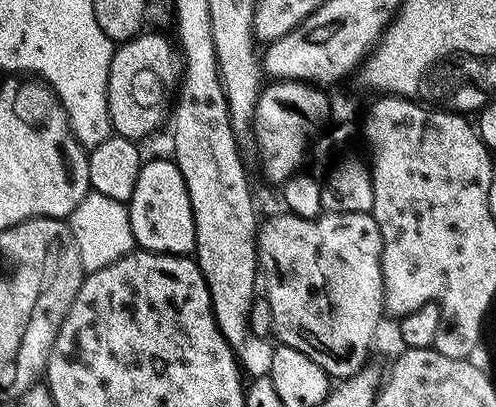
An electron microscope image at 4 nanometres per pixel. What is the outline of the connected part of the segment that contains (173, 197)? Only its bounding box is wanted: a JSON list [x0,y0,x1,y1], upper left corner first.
[128,159,196,256]

